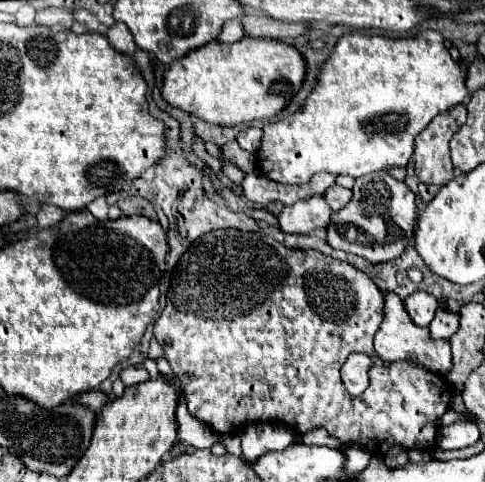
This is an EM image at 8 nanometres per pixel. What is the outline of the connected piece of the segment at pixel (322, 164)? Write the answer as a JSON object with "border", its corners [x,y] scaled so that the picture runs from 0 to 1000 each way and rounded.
{"border":[[[872,64],[839,81],[744,68],[707,73],[682,118],[666,131],[658,168],[625,226],[604,243],[542,263],[542,301],[530,313],[530,346],[555,371],[596,384],[625,384],[654,355],[744,367],[769,355],[790,355],[806,342],[835,346],[852,322],[856,284],[893,251],[893,243],[963,205],[967,189],[959,164],[959,127],[934,127],[901,64]]]}

